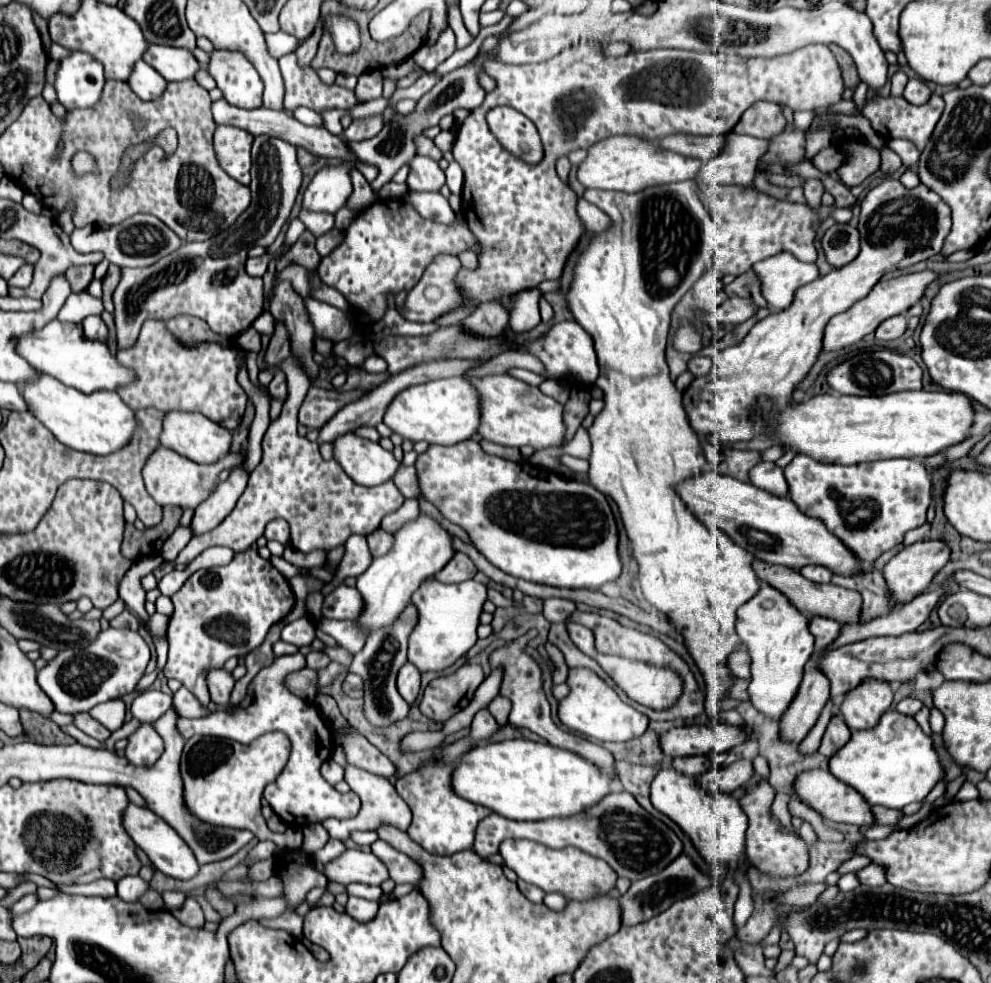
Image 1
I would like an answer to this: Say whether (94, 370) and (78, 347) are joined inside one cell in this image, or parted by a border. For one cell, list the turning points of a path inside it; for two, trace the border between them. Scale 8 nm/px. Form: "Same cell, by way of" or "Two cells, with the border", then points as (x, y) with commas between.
Same cell, by way of (83, 362)

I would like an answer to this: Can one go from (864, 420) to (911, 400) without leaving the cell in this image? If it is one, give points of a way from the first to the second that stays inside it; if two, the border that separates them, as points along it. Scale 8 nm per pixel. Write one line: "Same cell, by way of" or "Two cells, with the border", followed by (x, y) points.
Same cell, by way of (887, 407)

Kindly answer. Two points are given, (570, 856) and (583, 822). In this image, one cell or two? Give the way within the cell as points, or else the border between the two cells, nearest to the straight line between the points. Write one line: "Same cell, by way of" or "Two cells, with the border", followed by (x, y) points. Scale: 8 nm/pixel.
Two cells, with the border (545, 845), (552, 849), (561, 849), (567, 846), (577, 847), (584, 851), (584, 853), (589, 853), (599, 859)

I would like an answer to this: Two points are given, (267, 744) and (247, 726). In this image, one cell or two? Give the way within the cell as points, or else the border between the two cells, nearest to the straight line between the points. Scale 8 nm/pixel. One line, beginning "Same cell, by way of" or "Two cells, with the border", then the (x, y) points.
Two cells, with the border (222, 738), (237, 741), (242, 745), (249, 745), (266, 733), (281, 731), (284, 735), (288, 736), (291, 743), (287, 764)

